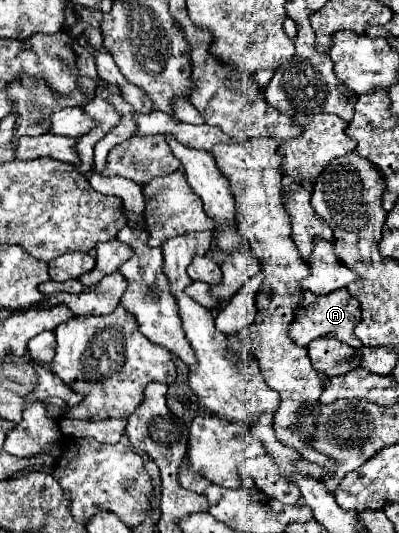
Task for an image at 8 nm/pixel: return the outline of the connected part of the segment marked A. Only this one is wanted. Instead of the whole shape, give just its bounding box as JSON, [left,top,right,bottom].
[289,290,363,348]

